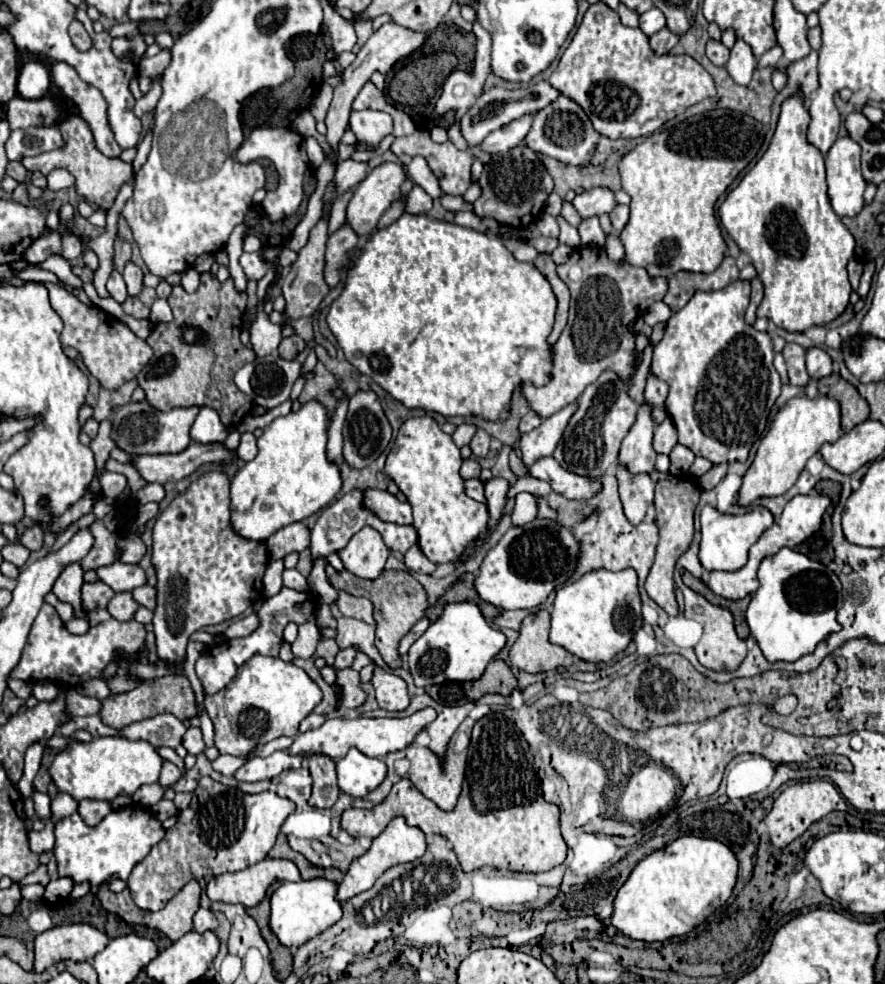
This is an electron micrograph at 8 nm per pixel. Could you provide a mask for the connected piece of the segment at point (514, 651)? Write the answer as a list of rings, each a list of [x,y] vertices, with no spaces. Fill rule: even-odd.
[[[540,609],[530,613],[520,627],[520,637],[510,649],[510,661],[514,667],[526,673],[542,673],[558,667],[570,667],[574,657],[548,641],[550,613]]]

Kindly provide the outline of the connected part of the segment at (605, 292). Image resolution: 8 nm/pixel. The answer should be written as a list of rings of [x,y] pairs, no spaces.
[[[602,247],[574,249],[570,259],[558,265],[558,275],[570,287],[572,303],[568,325],[552,347],[552,381],[544,387],[522,385],[522,395],[540,417],[550,417],[568,403],[574,403],[604,371],[616,371],[616,375],[626,381],[640,361],[630,331],[630,323],[640,315],[638,305],[660,301],[668,289],[664,277],[650,277],[642,267],[632,267],[626,261],[612,261]]]

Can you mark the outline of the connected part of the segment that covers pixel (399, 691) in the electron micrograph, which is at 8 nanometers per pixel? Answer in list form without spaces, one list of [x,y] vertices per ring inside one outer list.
[[[376,667],[374,677],[372,677],[372,685],[376,689],[376,699],[378,699],[380,709],[386,709],[386,711],[408,709],[410,695],[408,695],[408,687],[406,687],[404,679]]]

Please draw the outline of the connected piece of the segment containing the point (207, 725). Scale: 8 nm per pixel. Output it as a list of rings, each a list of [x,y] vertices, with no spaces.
[[[206,711],[200,715],[200,721],[202,721],[200,729],[202,729],[202,735],[204,735],[204,743],[206,743],[206,747],[210,747],[214,743],[214,727],[212,727],[212,721],[206,715]]]

